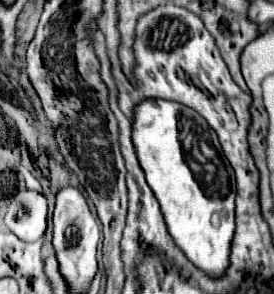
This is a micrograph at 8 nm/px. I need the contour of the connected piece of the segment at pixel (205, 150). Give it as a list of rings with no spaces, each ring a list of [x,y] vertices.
[[[141,100],[139,104],[135,104],[133,112],[131,140],[135,154],[145,172],[149,188],[161,204],[169,234],[197,268],[205,270],[213,278],[221,276],[229,266],[231,240],[235,232],[235,174],[231,164],[227,164],[227,158],[223,156],[213,128],[195,110],[173,100]]]

